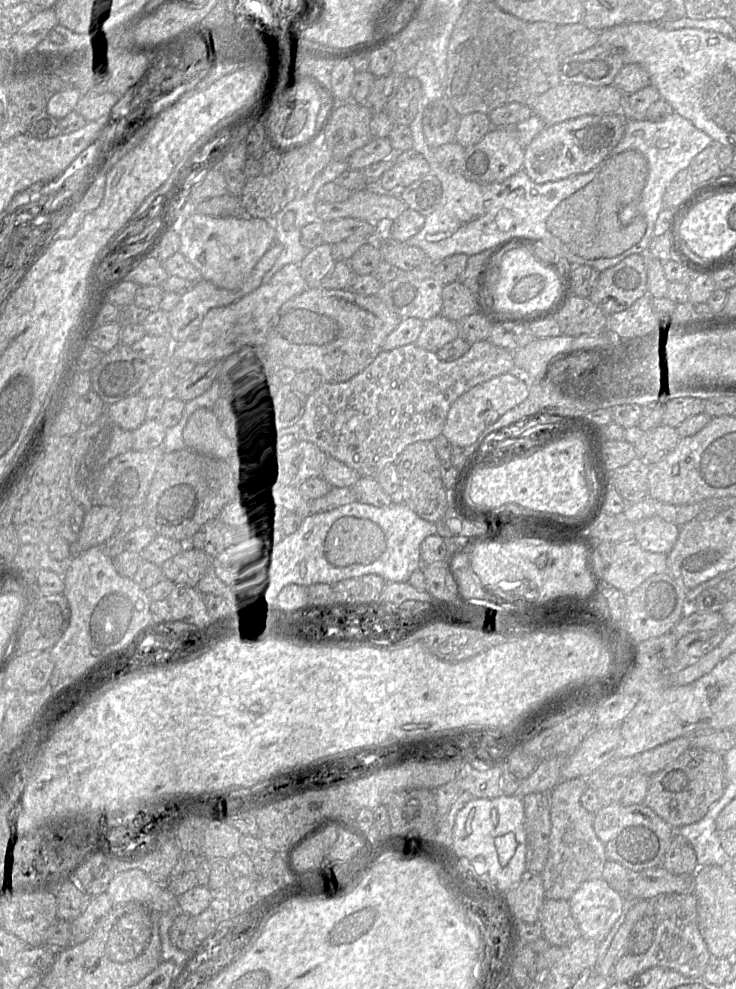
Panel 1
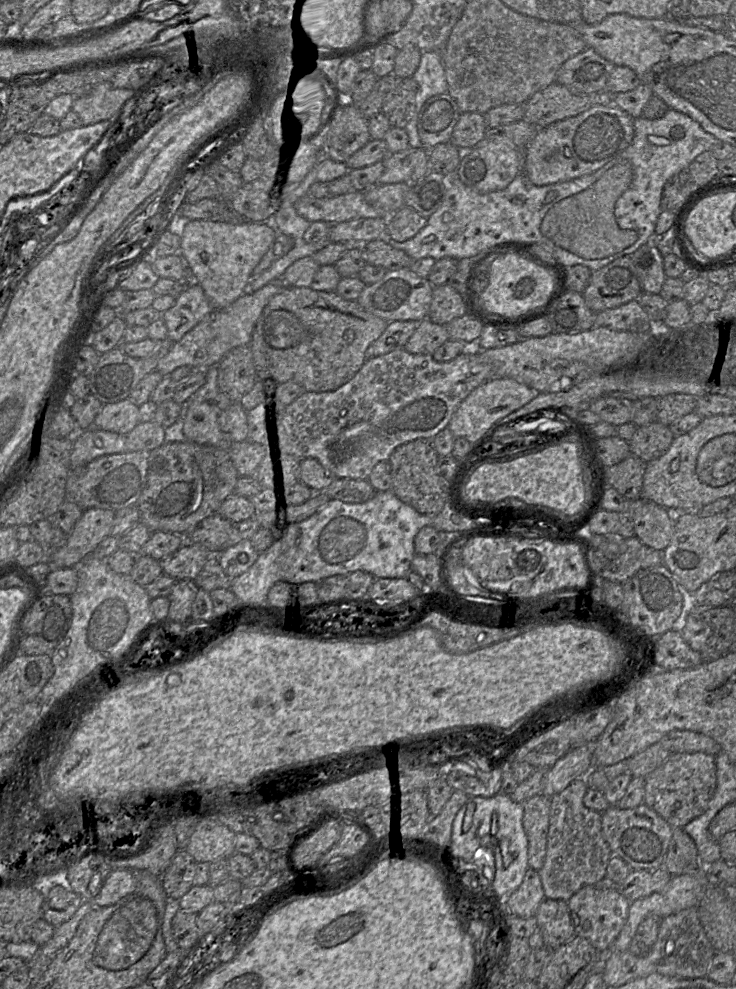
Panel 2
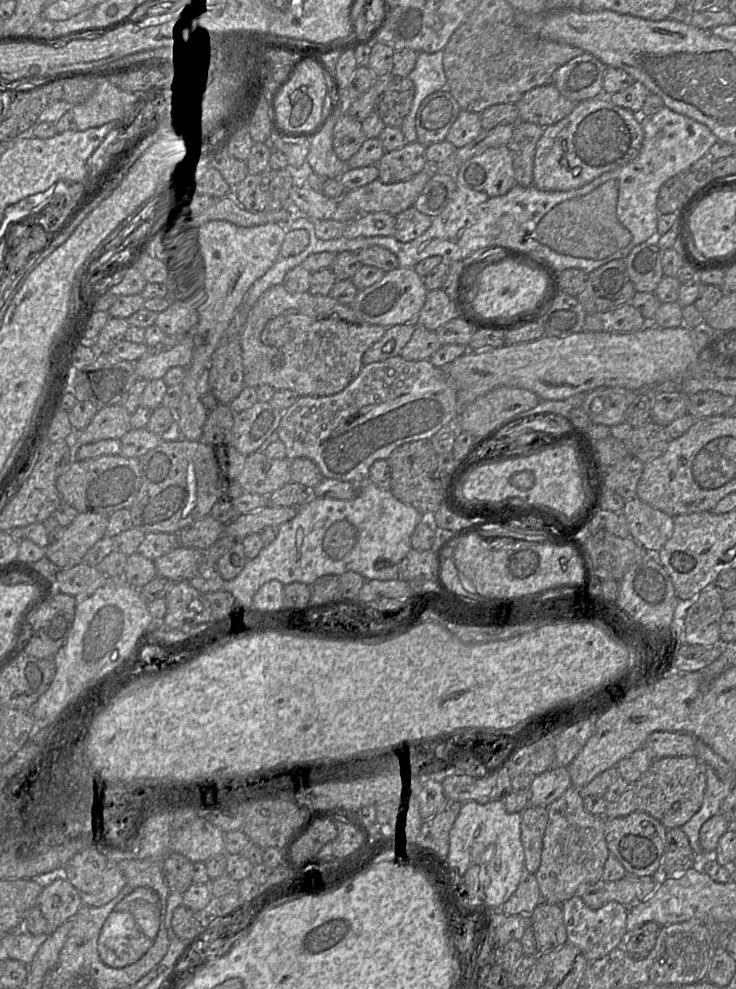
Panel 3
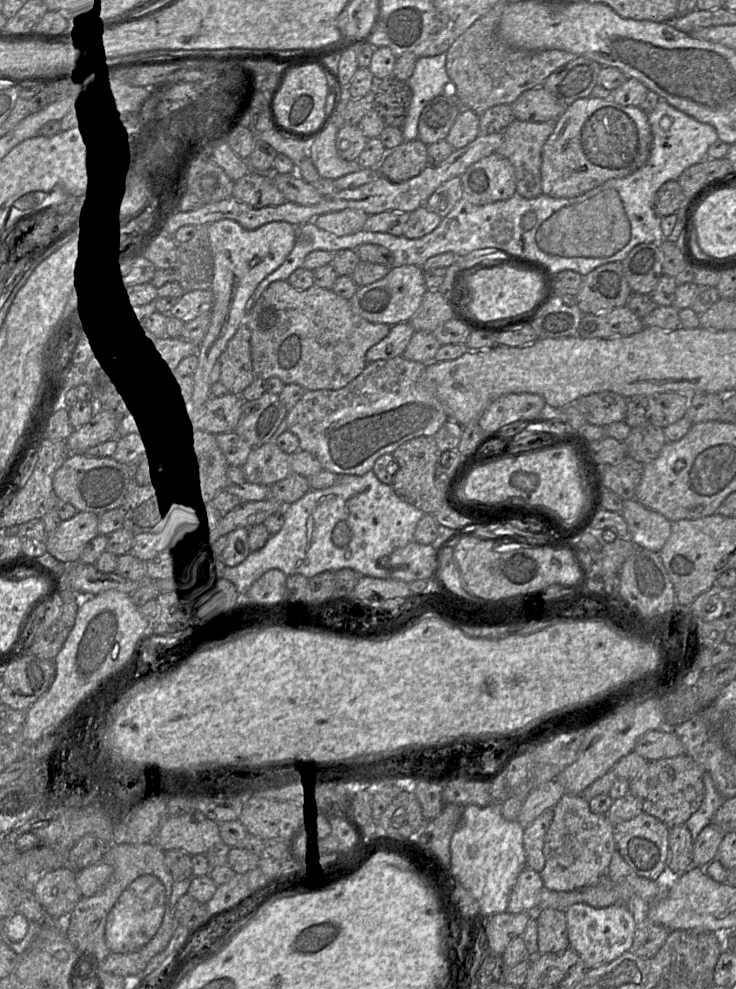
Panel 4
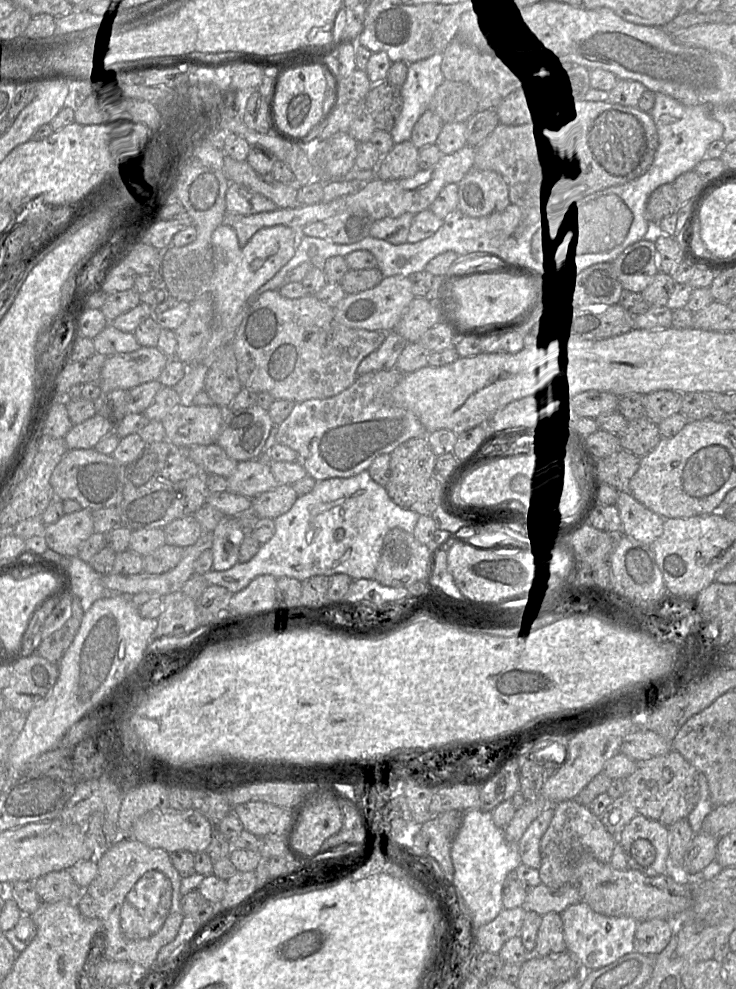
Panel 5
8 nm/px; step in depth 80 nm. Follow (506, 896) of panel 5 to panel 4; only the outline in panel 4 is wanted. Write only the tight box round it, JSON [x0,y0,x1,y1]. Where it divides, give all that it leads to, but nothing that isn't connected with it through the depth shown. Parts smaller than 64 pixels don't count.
[506,867,543,914]

